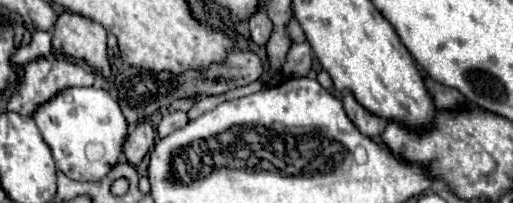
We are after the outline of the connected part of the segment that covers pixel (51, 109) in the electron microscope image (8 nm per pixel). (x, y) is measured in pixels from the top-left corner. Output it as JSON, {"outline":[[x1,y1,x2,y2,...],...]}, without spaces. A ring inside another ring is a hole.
{"outline":[[64,88,32,114,44,142,52,150,56,168,80,182,102,180,118,162,128,134,118,102,102,88]]}

